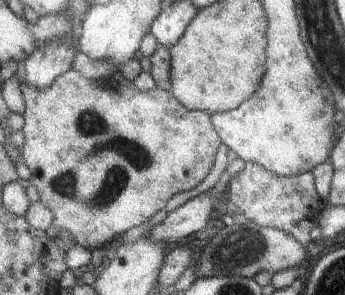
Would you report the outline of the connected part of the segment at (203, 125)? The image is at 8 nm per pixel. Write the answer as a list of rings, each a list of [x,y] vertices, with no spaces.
[[[78,70],[64,73],[53,87],[45,89],[45,91],[31,87],[27,81],[22,83],[21,89],[23,89],[28,105],[26,113],[27,123],[24,129],[27,147],[25,148],[23,159],[32,170],[32,178],[30,180],[39,189],[43,203],[55,213],[54,232],[71,233],[79,246],[87,247],[91,251],[109,248],[111,243],[115,243],[115,239],[119,239],[119,235],[123,235],[129,229],[154,219],[159,211],[163,211],[169,205],[169,201],[174,195],[182,191],[191,191],[197,185],[201,185],[207,177],[211,176],[213,163],[217,161],[217,153],[219,153],[219,149],[224,143],[216,125],[213,125],[209,112],[189,109],[175,97],[173,91],[167,91],[167,89],[157,87],[151,91],[142,91],[134,85],[125,87],[121,81],[116,81],[115,79],[88,79]]]

